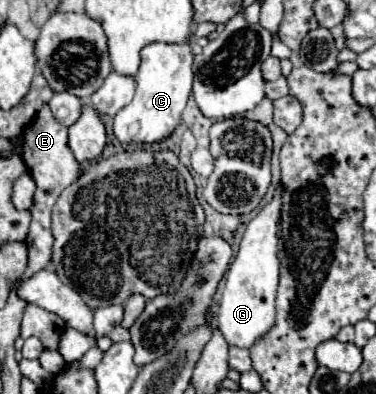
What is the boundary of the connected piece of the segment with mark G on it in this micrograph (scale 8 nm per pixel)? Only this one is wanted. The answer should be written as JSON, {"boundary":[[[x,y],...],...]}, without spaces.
{"boundary":[[[278,188],[274,200],[262,208],[248,224],[244,238],[240,242],[240,250],[228,270],[226,286],[222,292],[220,308],[218,308],[218,330],[226,338],[230,346],[252,348],[252,344],[262,338],[276,320],[274,298],[278,287],[278,226],[280,226],[280,192]]]}

